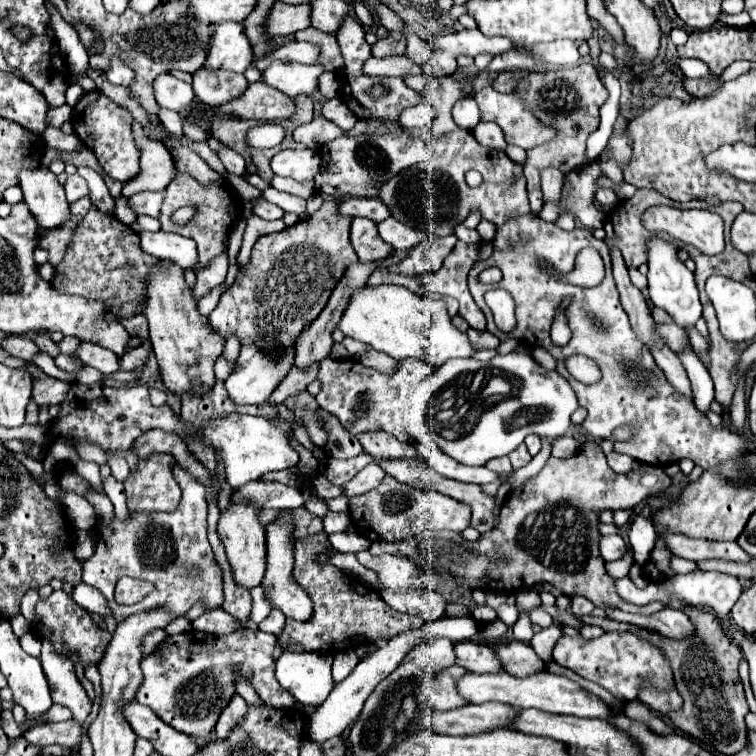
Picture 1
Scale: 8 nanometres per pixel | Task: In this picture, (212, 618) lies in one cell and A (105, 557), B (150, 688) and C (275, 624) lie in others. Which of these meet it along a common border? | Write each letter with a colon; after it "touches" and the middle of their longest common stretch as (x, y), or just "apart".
A: touches (212, 608)
B: touches (214, 634)
C: apart

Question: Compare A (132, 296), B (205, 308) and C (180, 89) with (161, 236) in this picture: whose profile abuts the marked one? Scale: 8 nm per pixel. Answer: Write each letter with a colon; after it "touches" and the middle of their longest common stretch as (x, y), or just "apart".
A: touches (143, 250)
B: apart
C: apart

